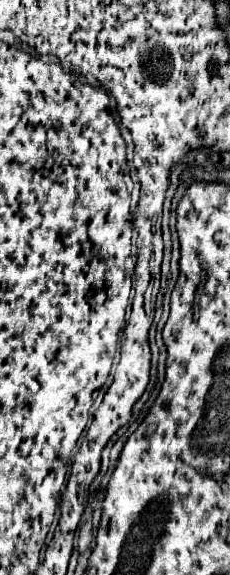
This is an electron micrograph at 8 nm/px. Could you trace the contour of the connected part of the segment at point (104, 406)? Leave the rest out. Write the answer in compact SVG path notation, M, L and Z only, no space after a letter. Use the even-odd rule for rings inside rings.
M133 311L124 328L124 343L120 353L120 361L114 371L114 381L104 393L104 399L96 413L132 413L132 403L142 395L150 381L150 347L148 341L152 322L144 313ZM144 339L144 341L142 341ZM124 399L124 401L118 401Z

